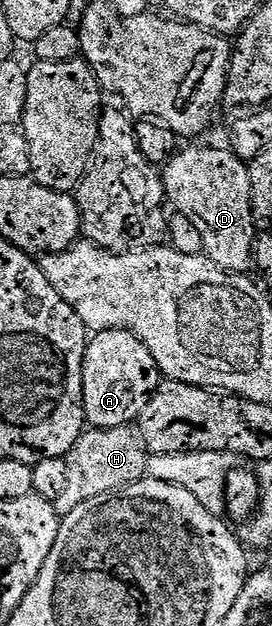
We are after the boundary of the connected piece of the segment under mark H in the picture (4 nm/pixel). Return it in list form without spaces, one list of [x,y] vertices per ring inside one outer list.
[[[130,426],[107,430],[87,429],[65,457],[68,464],[68,484],[64,493],[53,502],[59,519],[66,518],[72,508],[80,508],[84,500],[92,500],[96,496],[104,496],[113,490],[142,481],[147,477],[147,457],[148,451],[142,445],[141,437]]]

